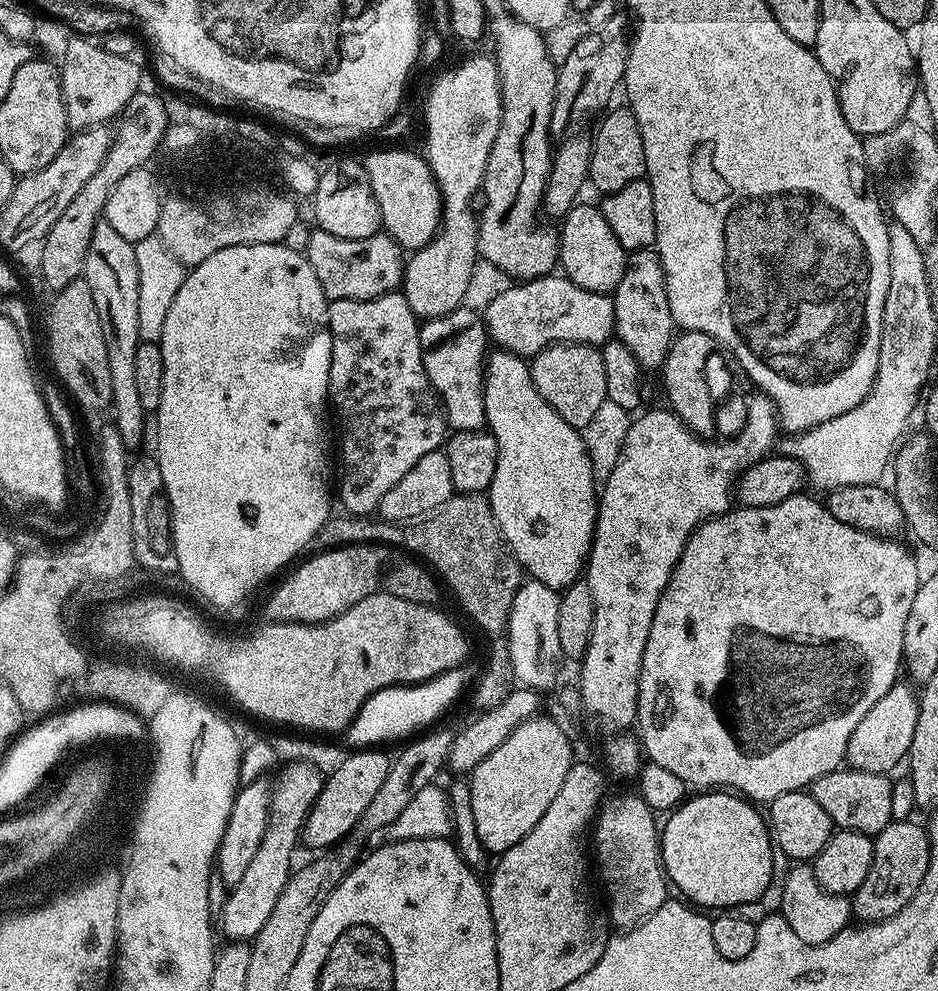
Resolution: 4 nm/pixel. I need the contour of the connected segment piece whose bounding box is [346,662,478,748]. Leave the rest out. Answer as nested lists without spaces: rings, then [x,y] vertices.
[[[464,663],[450,671],[414,685],[396,685],[376,691],[359,708],[358,714],[346,729],[346,737],[354,748],[372,748],[380,742],[407,739],[431,727],[458,698],[466,683],[471,683],[478,674],[477,668]]]

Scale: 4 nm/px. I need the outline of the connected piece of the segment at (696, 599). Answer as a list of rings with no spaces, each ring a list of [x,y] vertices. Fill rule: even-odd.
[[[808,495],[791,496],[786,498],[786,502],[778,502],[778,506],[766,506],[765,508],[736,506],[724,512],[721,516],[715,516],[713,520],[705,520],[703,524],[698,525],[692,531],[692,536],[686,542],[686,546],[682,550],[682,554],[678,558],[678,562],[674,566],[674,570],[656,603],[654,622],[650,622],[650,634],[646,638],[646,650],[642,654],[642,670],[640,671],[638,698],[636,699],[635,727],[640,728],[638,740],[642,745],[643,755],[651,763],[663,766],[665,770],[671,770],[674,774],[678,774],[678,778],[682,778],[682,782],[686,786],[692,787],[693,784],[696,790],[716,790],[723,786],[749,801],[765,800],[765,802],[771,802],[787,792],[798,792],[807,789],[815,780],[835,772],[837,768],[845,763],[844,755],[846,754],[846,746],[850,742],[850,734],[854,734],[858,722],[862,722],[862,718],[866,718],[870,706],[874,706],[874,702],[878,702],[878,698],[882,698],[882,694],[886,694],[886,690],[890,690],[893,684],[897,683],[899,676],[896,675],[899,672],[901,675],[902,665],[905,663],[904,627],[906,626],[906,618],[910,618],[910,606],[914,602],[914,594],[918,594],[922,571],[920,572],[919,566],[916,565],[911,550],[906,545],[899,544],[899,539],[877,536],[874,532],[863,532],[854,526],[846,526],[846,522],[838,522],[838,518],[834,518],[834,514],[830,514],[828,507],[821,501],[819,504],[814,497]]]

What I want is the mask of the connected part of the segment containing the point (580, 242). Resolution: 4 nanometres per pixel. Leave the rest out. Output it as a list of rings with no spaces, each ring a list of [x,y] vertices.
[[[577,202],[562,218],[558,228],[560,237],[559,267],[563,275],[573,280],[578,286],[595,292],[615,293],[618,282],[622,282],[626,253],[623,246],[614,238],[610,222],[600,213],[595,203]]]

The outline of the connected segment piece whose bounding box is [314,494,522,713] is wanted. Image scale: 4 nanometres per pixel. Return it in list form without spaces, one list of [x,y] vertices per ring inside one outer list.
[[[453,494],[449,500],[442,502],[433,512],[427,516],[413,520],[401,527],[399,524],[387,522],[375,522],[368,518],[353,518],[347,514],[333,515],[318,530],[314,544],[317,549],[327,550],[329,548],[343,548],[349,544],[366,544],[369,542],[379,542],[388,546],[388,543],[404,543],[413,557],[419,558],[425,565],[431,566],[437,577],[446,585],[450,591],[456,595],[458,603],[464,607],[464,612],[492,639],[492,653],[488,656],[488,665],[479,673],[475,681],[476,689],[472,692],[472,704],[476,707],[477,713],[486,710],[494,710],[494,706],[502,706],[502,702],[512,693],[514,681],[512,681],[512,668],[514,661],[510,658],[508,649],[508,615],[510,606],[514,602],[514,594],[520,589],[522,583],[522,569],[516,563],[515,556],[512,555],[504,537],[500,534],[500,528],[496,524],[496,519],[492,513],[492,505],[480,494]]]

